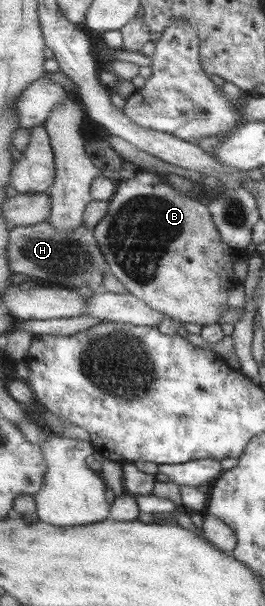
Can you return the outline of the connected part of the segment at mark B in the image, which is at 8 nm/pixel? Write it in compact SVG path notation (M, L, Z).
M142 170L140 172L137 171L133 179L120 180L118 190L110 201L108 212L109 213L94 227L94 236L102 252L105 254L112 274L122 281L126 289L139 300L146 302L152 310L164 312L164 314L170 316L170 319L176 320L179 323L196 323L201 326L219 324L220 316L224 316L224 312L226 312L226 296L229 296L229 291L235 287L235 276L232 271L232 264L234 264L238 257L233 257L229 245L221 240L221 235L214 224L214 217L210 210L210 205L202 204L202 202L195 197L188 196L186 193L181 193L176 190L171 184L167 183L162 175L156 172Z

